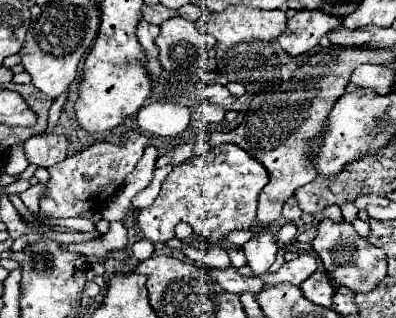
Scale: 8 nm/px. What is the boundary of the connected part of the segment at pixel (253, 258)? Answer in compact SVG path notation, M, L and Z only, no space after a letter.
M262 231L258 237L244 243L242 249L244 249L248 267L252 269L254 277L266 273L270 269L270 265L274 263L276 253L278 253L276 239L272 239L272 233L266 233L266 231Z

